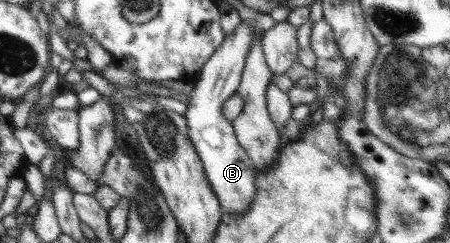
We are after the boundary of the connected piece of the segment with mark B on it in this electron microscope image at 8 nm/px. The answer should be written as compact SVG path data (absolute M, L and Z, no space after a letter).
M241 21L236 30L230 36L226 36L200 70L199 79L193 85L193 91L189 93L188 110L183 114L187 121L188 137L220 203L221 213L230 213L234 217L242 215L248 209L248 205L254 201L257 172L251 158L239 146L231 122L228 122L222 114L222 106L240 87L247 54L251 42L258 33L262 31L254 26L254 22Z

